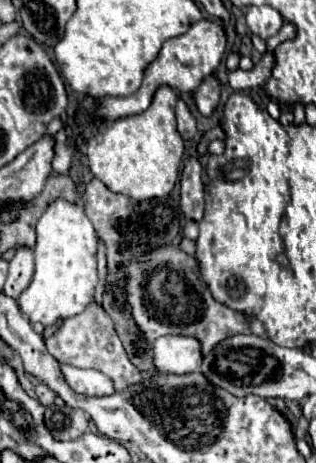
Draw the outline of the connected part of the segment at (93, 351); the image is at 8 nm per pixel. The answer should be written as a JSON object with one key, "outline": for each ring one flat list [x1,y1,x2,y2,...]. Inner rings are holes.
{"outline":[[92,302,82,314,64,320,62,326,46,340,46,348,60,364,72,364,76,368,92,368,106,374,108,378,112,378,116,390,124,390,142,380,138,368,128,360,128,354,124,352,124,346,116,334,112,318,98,302]]}

